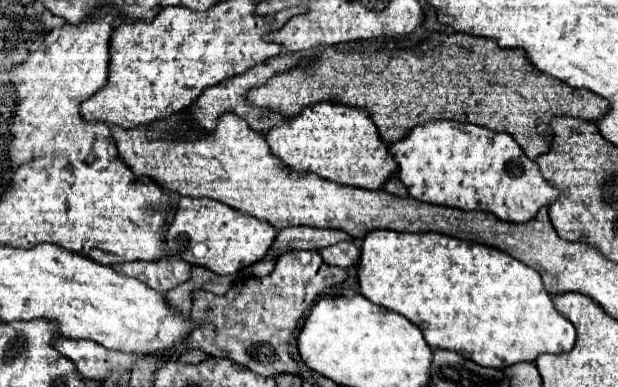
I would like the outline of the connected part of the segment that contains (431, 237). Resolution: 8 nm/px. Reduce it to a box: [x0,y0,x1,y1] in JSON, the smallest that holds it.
[359,229,575,369]

